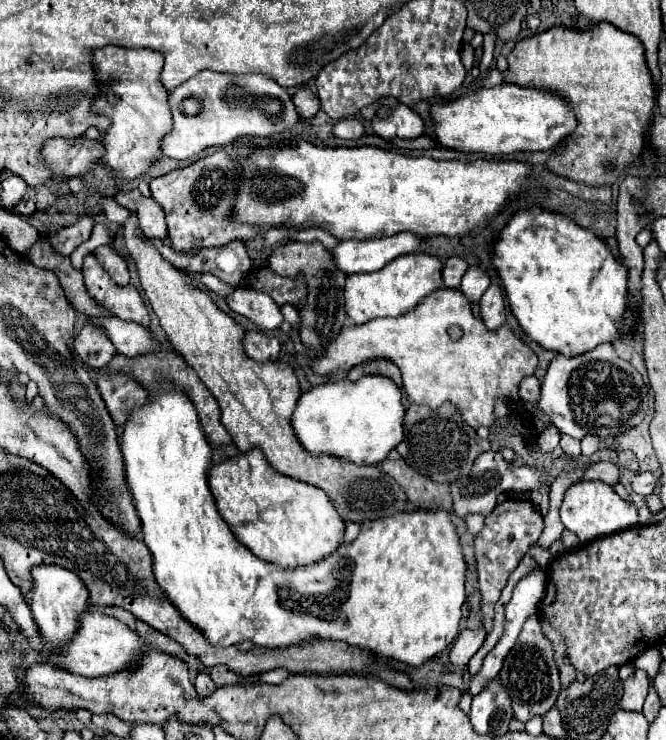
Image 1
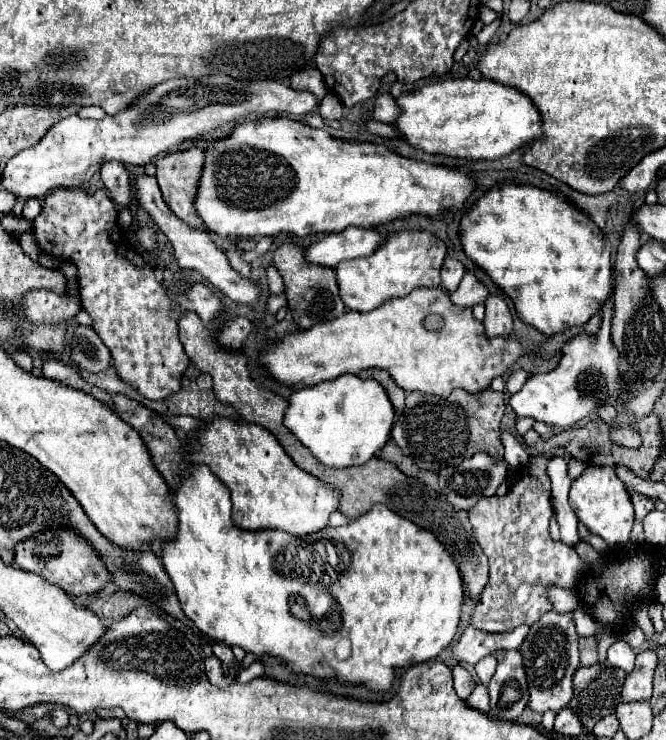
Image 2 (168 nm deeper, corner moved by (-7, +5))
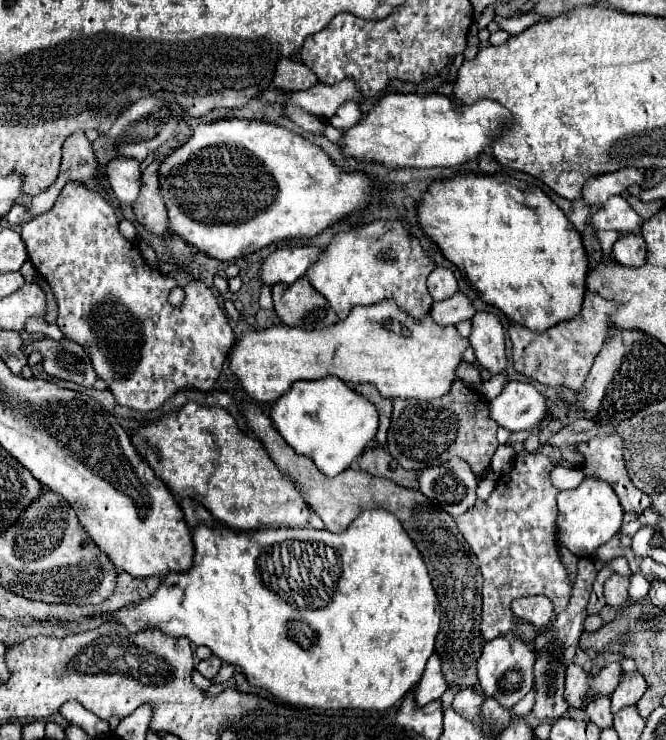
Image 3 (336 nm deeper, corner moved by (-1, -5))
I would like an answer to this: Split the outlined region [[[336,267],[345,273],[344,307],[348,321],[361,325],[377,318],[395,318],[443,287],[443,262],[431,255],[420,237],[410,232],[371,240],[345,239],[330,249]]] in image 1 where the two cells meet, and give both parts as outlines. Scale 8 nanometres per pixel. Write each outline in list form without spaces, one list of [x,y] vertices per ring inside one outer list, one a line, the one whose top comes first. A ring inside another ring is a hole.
[[[410,232],[371,240],[345,239],[330,249],[336,267],[345,273],[373,273],[397,257],[427,251],[420,237]]]
[[[430,252],[397,257],[373,273],[351,273],[344,287],[344,307],[348,321],[361,325],[377,318],[395,318],[415,308],[420,300],[443,287],[443,262]]]

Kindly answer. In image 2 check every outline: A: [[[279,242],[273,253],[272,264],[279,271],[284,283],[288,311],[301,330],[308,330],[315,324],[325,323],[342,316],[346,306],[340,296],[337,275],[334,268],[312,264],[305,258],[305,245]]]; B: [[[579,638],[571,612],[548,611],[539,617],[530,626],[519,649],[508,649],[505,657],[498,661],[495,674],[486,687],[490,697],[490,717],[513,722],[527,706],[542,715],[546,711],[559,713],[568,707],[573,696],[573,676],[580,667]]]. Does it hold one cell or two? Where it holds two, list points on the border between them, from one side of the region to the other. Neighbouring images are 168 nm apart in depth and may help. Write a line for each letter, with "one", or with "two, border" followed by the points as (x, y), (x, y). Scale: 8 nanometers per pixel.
A: one
B: two, border (519, 649), (527, 685), (528, 705)

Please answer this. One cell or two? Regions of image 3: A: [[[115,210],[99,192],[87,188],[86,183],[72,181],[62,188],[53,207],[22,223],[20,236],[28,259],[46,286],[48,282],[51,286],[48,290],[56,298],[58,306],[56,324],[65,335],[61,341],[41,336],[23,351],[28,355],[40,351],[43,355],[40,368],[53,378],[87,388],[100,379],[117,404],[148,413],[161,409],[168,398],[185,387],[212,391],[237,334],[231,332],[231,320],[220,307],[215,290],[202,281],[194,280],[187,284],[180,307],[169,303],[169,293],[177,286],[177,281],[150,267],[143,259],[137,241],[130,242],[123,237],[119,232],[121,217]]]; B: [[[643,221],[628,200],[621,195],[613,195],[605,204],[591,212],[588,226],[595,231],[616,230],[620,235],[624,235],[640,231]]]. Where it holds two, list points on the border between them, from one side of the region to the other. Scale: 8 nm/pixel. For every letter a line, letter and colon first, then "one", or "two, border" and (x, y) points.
A: two, border (65, 338), (69, 337), (82, 348), (95, 370), (97, 378)
B: one

